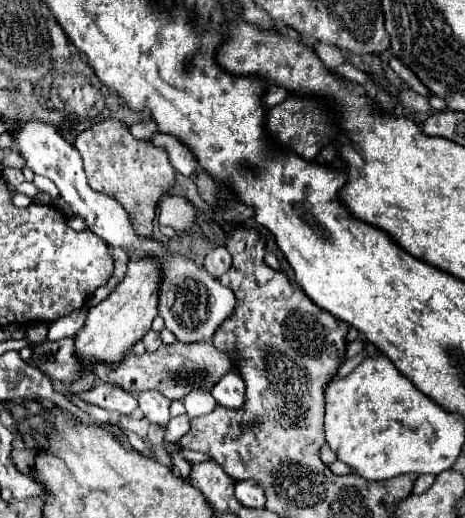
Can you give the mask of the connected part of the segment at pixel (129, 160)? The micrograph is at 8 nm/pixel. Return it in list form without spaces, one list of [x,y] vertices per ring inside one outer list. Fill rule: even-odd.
[[[108,118],[102,120],[98,124],[94,124],[90,130],[78,134],[78,138],[74,140],[76,150],[80,152],[82,160],[84,160],[84,170],[88,176],[88,184],[94,190],[102,190],[106,194],[112,194],[114,198],[120,200],[120,204],[126,208],[126,212],[130,214],[130,222],[134,226],[134,230],[142,236],[152,236],[152,222],[156,216],[156,206],[160,202],[160,198],[164,194],[168,194],[176,182],[176,172],[168,160],[168,154],[164,148],[156,148],[146,140],[136,140],[130,132],[128,126],[116,118]]]

